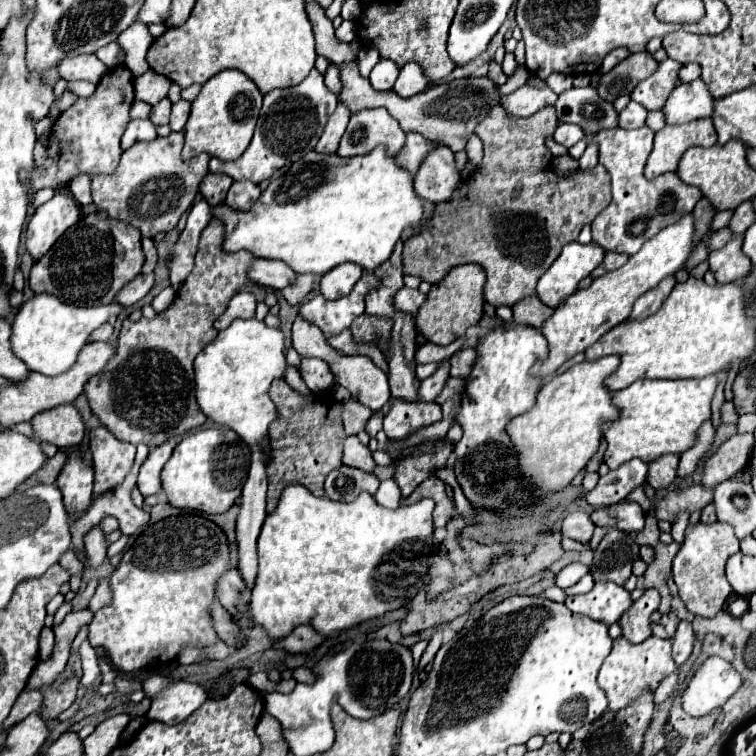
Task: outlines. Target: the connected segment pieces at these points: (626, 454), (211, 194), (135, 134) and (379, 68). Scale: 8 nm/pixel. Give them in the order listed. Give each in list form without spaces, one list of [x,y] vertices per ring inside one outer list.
[[[716,375],[688,381],[664,381],[664,379],[640,379],[630,387],[616,391],[614,399],[620,407],[620,419],[604,425],[604,437],[608,441],[608,467],[618,469],[622,463],[638,457],[650,463],[666,453],[684,453],[698,439],[698,429],[712,417],[710,405],[718,387]]]
[[[208,173],[206,179],[200,183],[200,193],[204,195],[204,199],[208,199],[208,203],[212,203],[212,207],[224,203],[228,189],[232,187],[232,179],[228,175],[214,175]]]
[[[132,119],[128,123],[128,129],[122,137],[122,149],[130,149],[134,143],[140,143],[140,141],[154,141],[158,135],[156,135],[156,125],[152,125],[150,119]]]
[[[384,59],[384,61],[380,61],[380,63],[372,69],[372,73],[370,73],[370,83],[372,83],[372,87],[374,87],[376,91],[384,91],[384,89],[390,89],[390,87],[392,87],[392,83],[396,81],[396,75],[398,75],[396,63]]]

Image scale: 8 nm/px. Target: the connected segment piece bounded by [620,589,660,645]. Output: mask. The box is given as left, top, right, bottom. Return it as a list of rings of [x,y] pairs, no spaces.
[[[648,589],[638,601],[634,601],[632,611],[628,611],[628,615],[624,615],[624,619],[620,619],[620,627],[622,627],[622,635],[638,645],[642,641],[646,641],[652,635],[650,629],[650,615],[658,609],[660,605],[660,595],[656,589]]]

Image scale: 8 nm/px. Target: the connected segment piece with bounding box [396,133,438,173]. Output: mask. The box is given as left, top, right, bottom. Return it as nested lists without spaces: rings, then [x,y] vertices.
[[[408,133],[404,151],[400,151],[400,155],[396,155],[396,163],[400,163],[400,167],[404,165],[408,171],[416,173],[418,167],[422,165],[422,161],[426,159],[426,155],[430,151],[434,151],[436,147],[438,147],[438,143],[432,143],[418,133]]]

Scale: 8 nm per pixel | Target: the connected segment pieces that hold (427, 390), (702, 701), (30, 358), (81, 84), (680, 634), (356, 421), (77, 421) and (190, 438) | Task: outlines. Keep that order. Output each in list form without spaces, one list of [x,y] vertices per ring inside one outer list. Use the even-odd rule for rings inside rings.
[[[444,361],[440,365],[440,371],[436,371],[436,375],[432,375],[424,383],[420,383],[420,387],[418,387],[418,399],[420,401],[434,401],[440,395],[440,391],[444,389],[448,377],[450,377],[450,363]]]
[[[722,657],[706,659],[682,693],[682,709],[702,717],[722,707],[742,685],[742,675]]]
[[[34,295],[14,317],[12,351],[16,351],[16,357],[20,357],[30,371],[42,375],[60,375],[76,363],[82,347],[88,343],[90,333],[106,323],[110,315],[119,315],[121,311],[122,306],[116,303],[104,307],[72,307],[54,295]]]
[[[72,81],[68,89],[78,97],[88,98],[95,92],[96,85],[87,81]]]
[[[680,621],[674,637],[672,637],[672,657],[678,665],[682,665],[684,661],[688,661],[688,657],[692,655],[694,649],[694,641],[696,641],[696,633],[692,629],[692,623],[688,621]]]
[[[358,401],[342,403],[342,425],[344,425],[346,435],[356,435],[358,431],[362,431],[372,415],[374,415],[374,411],[364,407]]]
[[[74,405],[56,407],[52,411],[44,411],[32,421],[34,439],[48,441],[56,447],[72,447],[80,445],[86,433],[84,419]]]
[[[202,429],[186,435],[164,465],[162,487],[172,507],[204,513],[228,511],[242,493],[250,469],[250,447],[230,429]]]

